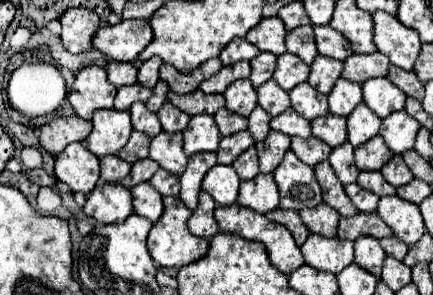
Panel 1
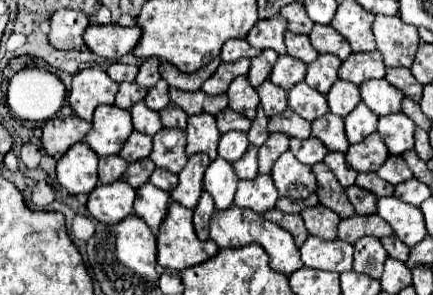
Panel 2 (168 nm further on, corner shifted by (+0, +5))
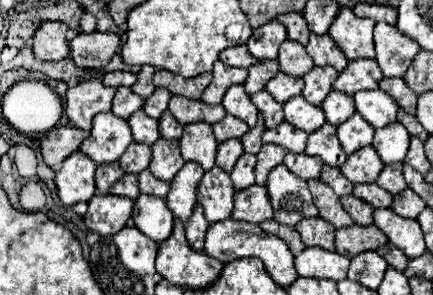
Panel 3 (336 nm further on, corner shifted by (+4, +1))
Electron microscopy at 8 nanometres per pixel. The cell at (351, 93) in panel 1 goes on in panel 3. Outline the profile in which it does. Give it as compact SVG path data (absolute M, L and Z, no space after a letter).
M330 91L328 97L322 103L322 109L326 113L326 121L332 125L340 125L344 123L356 109L354 109L354 99L346 93L340 91Z

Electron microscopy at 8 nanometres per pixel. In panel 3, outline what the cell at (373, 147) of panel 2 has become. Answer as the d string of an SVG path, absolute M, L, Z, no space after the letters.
M368 145L368 147L362 147L360 151L352 153L340 171L354 185L358 185L358 183L374 183L382 171L382 167L384 167L384 163L380 163L376 149L372 145Z

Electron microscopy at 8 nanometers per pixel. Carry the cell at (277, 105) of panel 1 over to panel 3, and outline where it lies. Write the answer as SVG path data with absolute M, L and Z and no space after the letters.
M260 91L256 95L250 97L252 103L258 107L258 111L264 115L266 119L266 129L272 129L272 127L278 127L282 121L284 121L284 115L282 115L282 105L272 99L272 95L268 91Z

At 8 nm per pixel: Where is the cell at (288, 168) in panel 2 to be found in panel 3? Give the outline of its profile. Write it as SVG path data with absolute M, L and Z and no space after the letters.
M284 165L270 171L266 189L278 223L294 227L298 221L318 215L306 181L292 175Z

